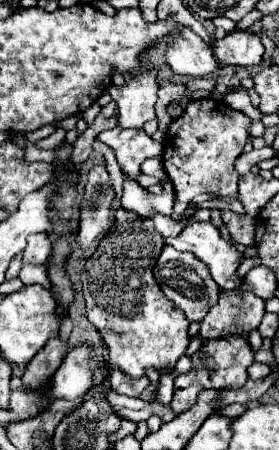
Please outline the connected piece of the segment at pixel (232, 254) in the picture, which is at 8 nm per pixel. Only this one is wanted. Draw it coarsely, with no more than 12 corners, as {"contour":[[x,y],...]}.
{"contour":[[195,221],[163,241],[193,251],[221,289],[241,285],[241,253],[211,223]]}

